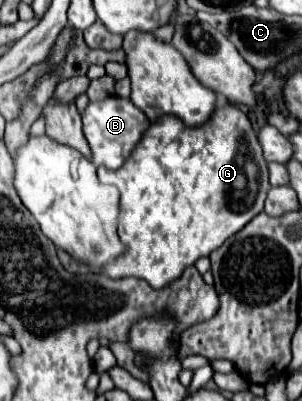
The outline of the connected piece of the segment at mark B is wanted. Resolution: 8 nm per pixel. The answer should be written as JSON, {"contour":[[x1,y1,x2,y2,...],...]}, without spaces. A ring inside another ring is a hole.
{"contour":[[106,98,100,102,90,102,84,116,84,136,92,148,92,162,94,166,106,166,110,170,116,170,124,164,124,160,130,156,132,148,142,138,144,130,150,126,150,120,144,116,142,110,138,110,130,98]]}

